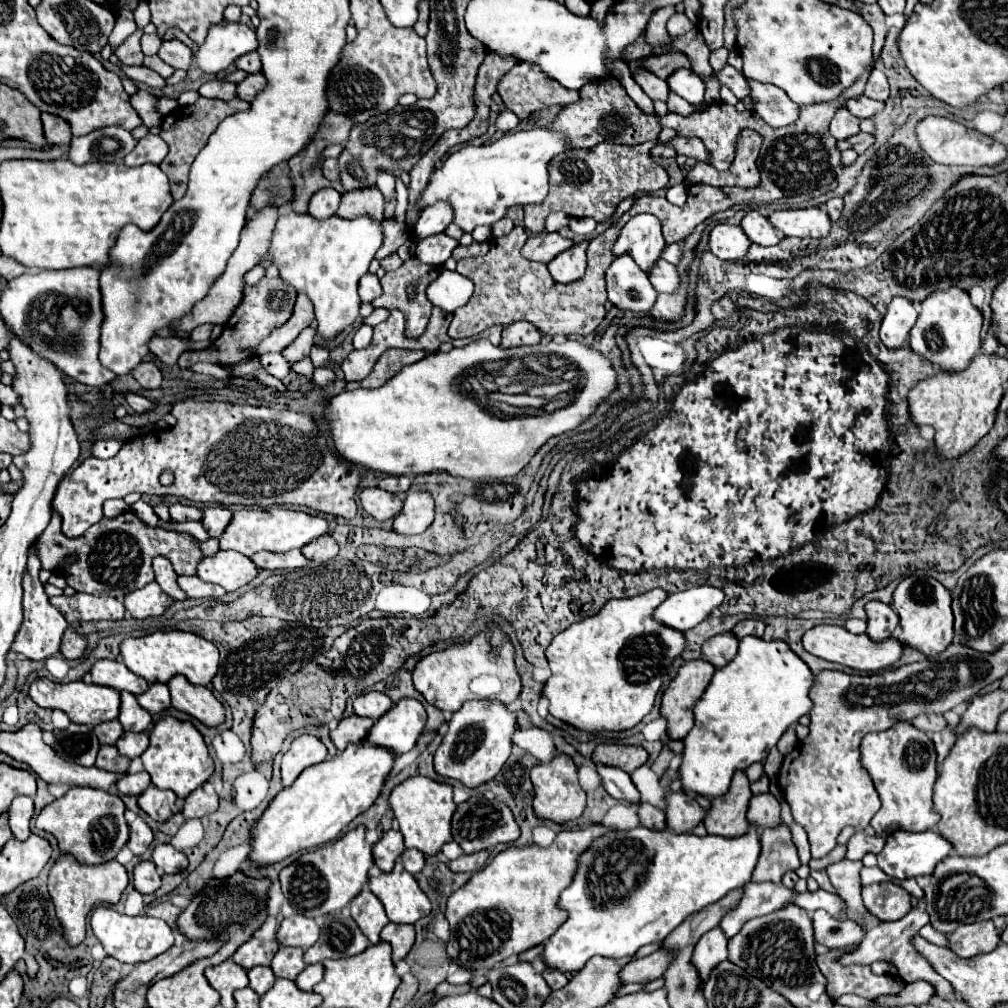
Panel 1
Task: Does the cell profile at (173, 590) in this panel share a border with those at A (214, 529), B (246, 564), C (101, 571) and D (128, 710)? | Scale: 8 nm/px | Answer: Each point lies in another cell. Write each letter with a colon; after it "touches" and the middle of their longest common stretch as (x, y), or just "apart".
A: apart
B: apart
C: touches (168, 560)
D: apart

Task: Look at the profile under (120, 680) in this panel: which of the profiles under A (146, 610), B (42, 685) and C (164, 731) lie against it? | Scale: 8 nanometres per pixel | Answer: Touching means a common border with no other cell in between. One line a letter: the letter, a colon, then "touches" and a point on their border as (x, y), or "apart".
A: apart
B: touches (107, 686)
C: apart

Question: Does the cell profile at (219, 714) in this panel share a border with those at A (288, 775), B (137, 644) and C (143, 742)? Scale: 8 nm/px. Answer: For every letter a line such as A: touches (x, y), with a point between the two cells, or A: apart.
A: apart
B: touches (187, 679)
C: apart

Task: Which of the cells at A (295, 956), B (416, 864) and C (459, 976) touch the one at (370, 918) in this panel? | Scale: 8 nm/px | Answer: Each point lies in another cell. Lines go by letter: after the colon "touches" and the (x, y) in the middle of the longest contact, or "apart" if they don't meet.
A: apart
B: apart
C: apart

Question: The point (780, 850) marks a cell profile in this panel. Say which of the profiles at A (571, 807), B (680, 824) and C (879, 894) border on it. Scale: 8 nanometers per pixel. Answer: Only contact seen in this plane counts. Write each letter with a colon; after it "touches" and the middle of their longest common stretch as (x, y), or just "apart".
A: apart
B: apart
C: apart

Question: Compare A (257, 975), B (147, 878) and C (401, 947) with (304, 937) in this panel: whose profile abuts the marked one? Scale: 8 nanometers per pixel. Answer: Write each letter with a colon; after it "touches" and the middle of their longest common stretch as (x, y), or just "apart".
A: apart
B: apart
C: apart

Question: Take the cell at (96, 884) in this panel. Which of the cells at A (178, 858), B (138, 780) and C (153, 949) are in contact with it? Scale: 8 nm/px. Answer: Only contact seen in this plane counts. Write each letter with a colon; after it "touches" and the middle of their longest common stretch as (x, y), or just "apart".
A: apart
B: apart
C: touches (98, 905)

